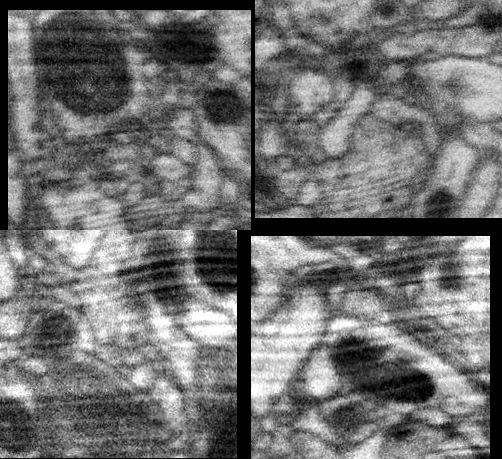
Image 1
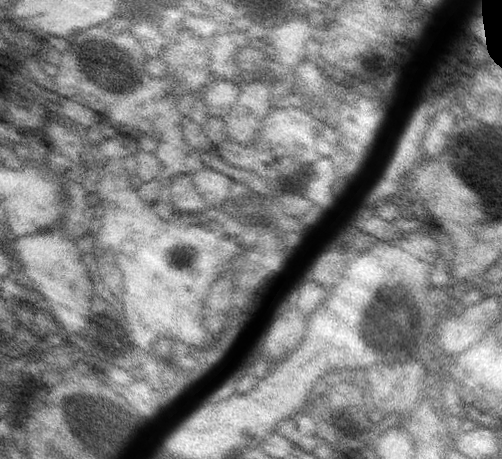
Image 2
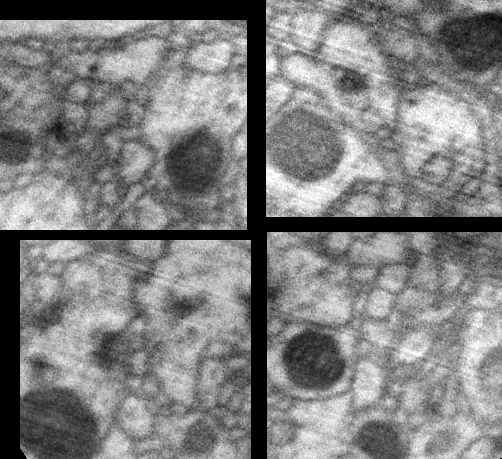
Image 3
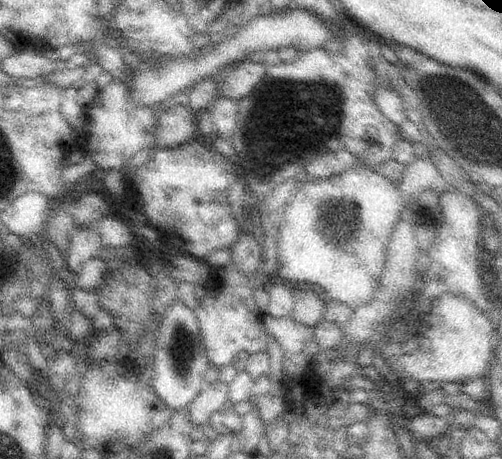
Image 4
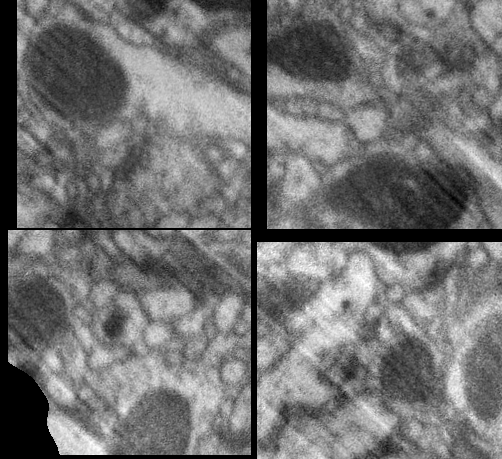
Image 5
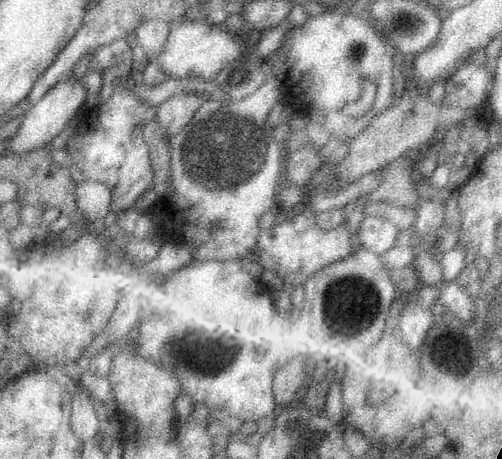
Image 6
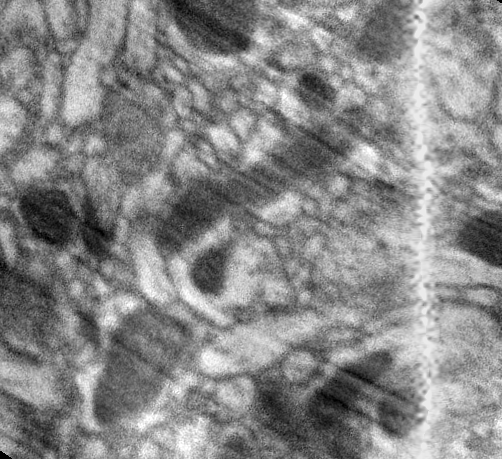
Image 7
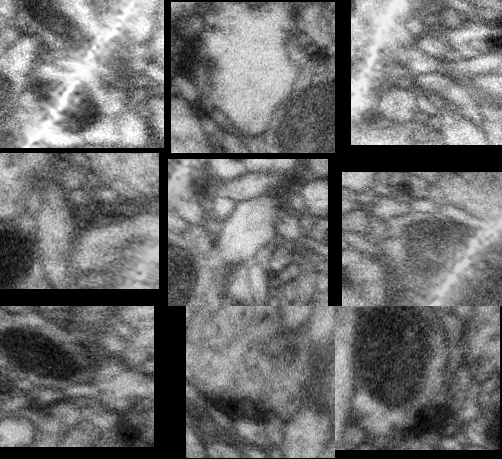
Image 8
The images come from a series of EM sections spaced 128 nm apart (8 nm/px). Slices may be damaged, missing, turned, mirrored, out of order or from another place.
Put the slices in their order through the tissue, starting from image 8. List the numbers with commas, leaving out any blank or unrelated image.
8, 1, 7, 5, 2, 4, 3, 6

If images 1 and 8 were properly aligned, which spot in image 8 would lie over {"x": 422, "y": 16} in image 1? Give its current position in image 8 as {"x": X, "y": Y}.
{"x": 432, "y": 12}

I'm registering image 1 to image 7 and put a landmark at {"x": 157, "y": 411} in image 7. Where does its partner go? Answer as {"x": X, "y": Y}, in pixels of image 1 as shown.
{"x": 265, "y": 437}

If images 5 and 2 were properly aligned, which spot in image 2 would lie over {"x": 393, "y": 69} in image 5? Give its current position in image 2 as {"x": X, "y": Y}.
{"x": 344, "y": 392}

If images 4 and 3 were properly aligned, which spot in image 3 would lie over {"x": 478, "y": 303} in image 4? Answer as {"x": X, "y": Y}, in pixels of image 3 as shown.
{"x": 440, "y": 88}

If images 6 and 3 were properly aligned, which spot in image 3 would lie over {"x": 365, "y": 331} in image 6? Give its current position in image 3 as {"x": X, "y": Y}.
{"x": 316, "y": 389}

